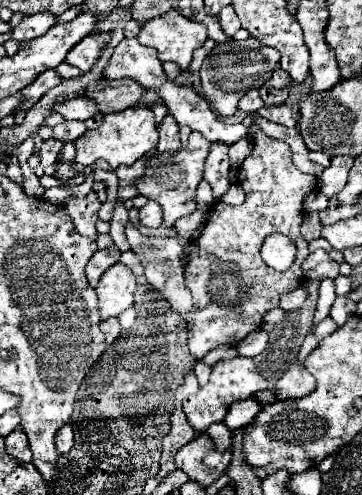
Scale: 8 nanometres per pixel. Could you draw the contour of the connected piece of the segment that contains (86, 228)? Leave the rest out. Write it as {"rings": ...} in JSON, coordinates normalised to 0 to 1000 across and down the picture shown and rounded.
{"rings":[[[265,366],[254,374],[254,386],[238,394],[238,398],[188,398],[177,418],[188,426],[188,434],[199,438],[204,446],[204,459],[221,475],[238,475],[238,479],[254,479],[265,483],[271,471],[265,471],[265,446],[271,446],[271,422],[276,414],[293,406],[293,374],[282,366]]]}

